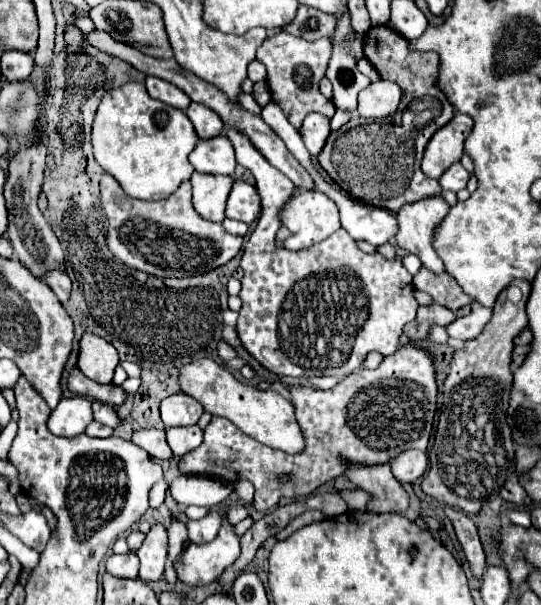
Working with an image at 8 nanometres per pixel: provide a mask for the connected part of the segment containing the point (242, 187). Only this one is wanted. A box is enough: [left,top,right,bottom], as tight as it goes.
[226,181,260,223]

